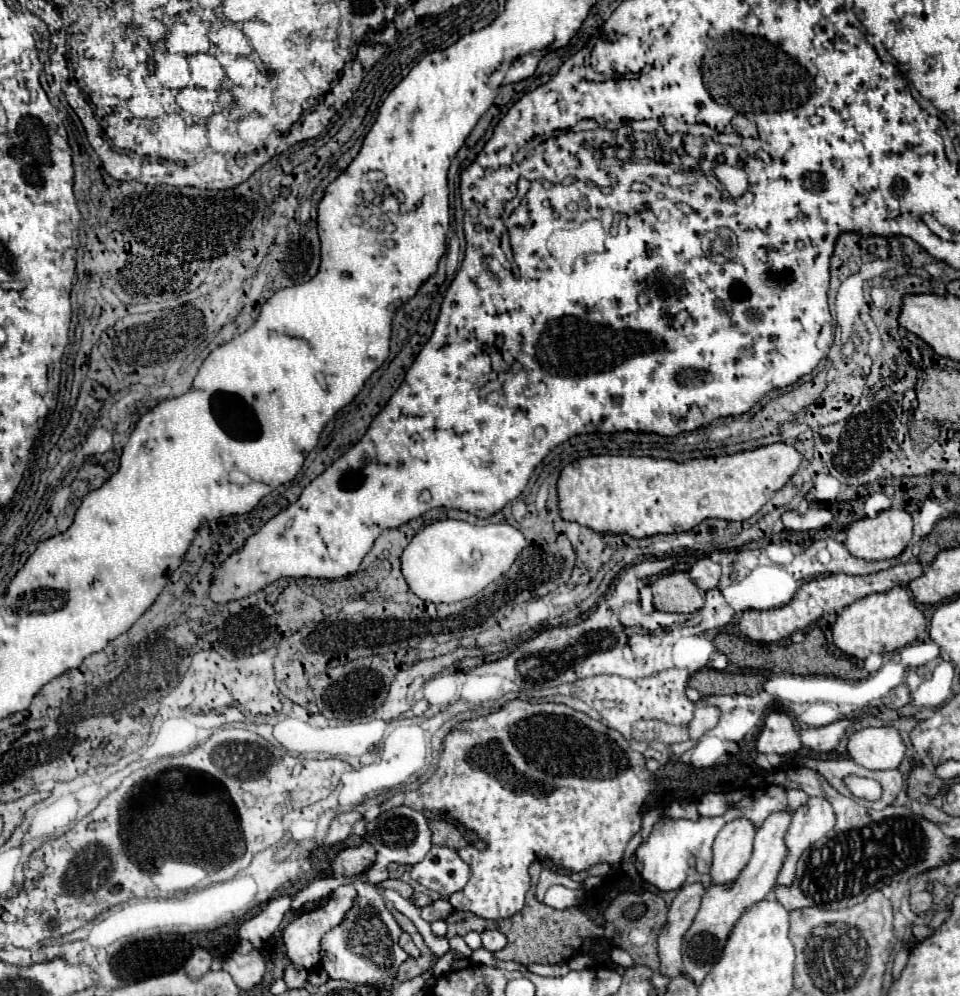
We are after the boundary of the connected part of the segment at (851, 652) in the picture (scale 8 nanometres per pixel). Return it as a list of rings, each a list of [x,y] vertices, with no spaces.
[[[893,586],[889,592],[871,594],[845,606],[833,624],[833,644],[843,654],[865,660],[873,652],[885,654],[911,644],[921,632],[925,632],[925,628],[927,620],[919,604],[909,596],[909,590],[905,586]]]

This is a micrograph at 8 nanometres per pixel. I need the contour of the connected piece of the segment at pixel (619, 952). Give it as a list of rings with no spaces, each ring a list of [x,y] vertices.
[[[611,948],[611,950],[609,950],[609,956],[611,956],[611,960],[613,960],[615,964],[619,964],[619,966],[623,966],[623,968],[633,966],[631,956],[629,956],[623,948]]]

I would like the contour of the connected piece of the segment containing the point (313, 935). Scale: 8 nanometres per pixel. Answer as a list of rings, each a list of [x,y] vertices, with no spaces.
[[[343,884],[343,886],[339,886],[337,890],[331,892],[331,896],[327,898],[327,902],[325,902],[321,908],[315,908],[315,910],[311,910],[311,912],[305,912],[305,914],[297,916],[297,918],[283,930],[283,942],[285,942],[285,948],[287,948],[287,956],[289,956],[289,960],[291,960],[293,964],[299,964],[299,966],[303,966],[303,968],[307,968],[307,970],[315,970],[315,968],[319,966],[319,960],[321,960],[321,956],[319,956],[319,940],[321,940],[321,936],[323,936],[329,928],[337,926],[337,924],[343,920],[345,912],[351,908],[351,904],[353,904],[353,900],[355,900],[355,894],[357,894],[357,892],[355,892],[355,888],[353,888],[351,884]]]

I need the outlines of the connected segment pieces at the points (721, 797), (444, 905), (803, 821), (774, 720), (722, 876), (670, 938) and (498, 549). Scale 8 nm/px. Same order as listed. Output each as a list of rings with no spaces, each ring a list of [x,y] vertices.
[[[709,792],[709,794],[705,794],[705,796],[699,800],[699,804],[697,804],[701,816],[717,816],[717,814],[723,814],[723,812],[727,810],[727,806],[729,806],[729,804],[727,804],[725,794],[719,794],[719,792]]]
[[[435,900],[431,906],[427,906],[427,908],[423,908],[421,910],[421,918],[425,920],[425,922],[435,922],[435,920],[445,920],[449,914],[451,914],[451,910],[453,910],[453,906],[449,904],[449,900]]]
[[[823,796],[809,798],[807,804],[803,804],[799,810],[795,810],[791,826],[785,836],[789,854],[781,868],[777,884],[789,886],[793,882],[795,864],[797,864],[799,856],[803,854],[803,850],[807,850],[811,844],[821,840],[831,830],[831,822],[835,822],[835,812],[831,808],[831,802]]]
[[[773,710],[767,720],[765,728],[757,738],[757,750],[763,754],[791,754],[801,748],[799,730],[793,726],[789,714]]]
[[[735,818],[721,828],[713,844],[713,882],[731,884],[737,878],[751,858],[755,832],[755,824],[747,818]]]
[[[701,882],[685,884],[677,892],[677,896],[669,908],[669,920],[659,934],[659,958],[661,958],[659,972],[669,978],[683,972],[681,942],[683,942],[685,932],[689,930],[689,926],[695,920],[703,894],[705,894],[705,886]]]
[[[437,520],[407,544],[401,554],[401,572],[411,592],[425,602],[451,604],[481,592],[489,582],[497,580],[515,562],[527,546],[523,534],[509,524],[477,526],[463,520]]]

